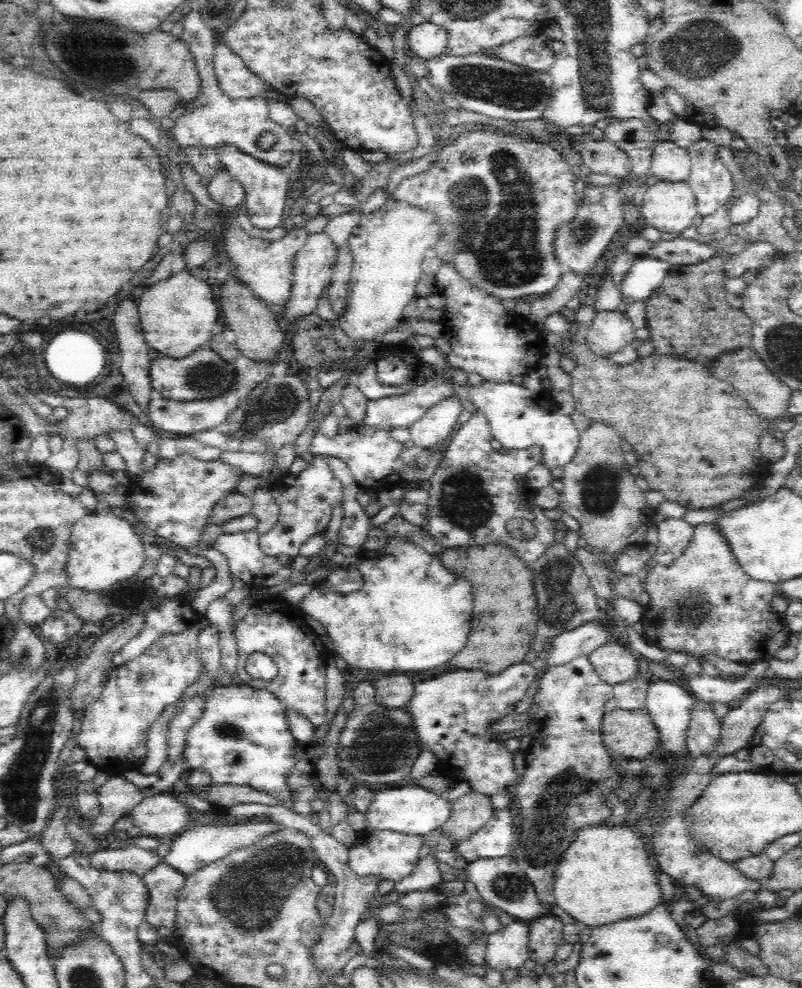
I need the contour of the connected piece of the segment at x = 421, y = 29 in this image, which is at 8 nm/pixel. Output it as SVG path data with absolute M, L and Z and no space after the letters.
M430 22L412 24L406 32L406 44L413 54L428 60L445 52L449 39L443 26Z

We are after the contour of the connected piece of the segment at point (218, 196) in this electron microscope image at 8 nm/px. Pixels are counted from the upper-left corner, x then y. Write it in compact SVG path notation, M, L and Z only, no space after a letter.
M220 168L207 182L210 198L222 206L243 206L245 188L242 183L225 168Z

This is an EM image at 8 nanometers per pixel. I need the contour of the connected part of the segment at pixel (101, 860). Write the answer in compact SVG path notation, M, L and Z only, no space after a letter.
M138 845L105 846L90 855L86 854L88 864L102 872L128 871L143 876L162 859L156 851L144 850Z

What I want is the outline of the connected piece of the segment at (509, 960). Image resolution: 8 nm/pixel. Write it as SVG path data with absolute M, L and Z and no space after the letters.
M518 920L490 935L485 951L487 967L480 971L522 967L529 951L530 925L530 922Z

